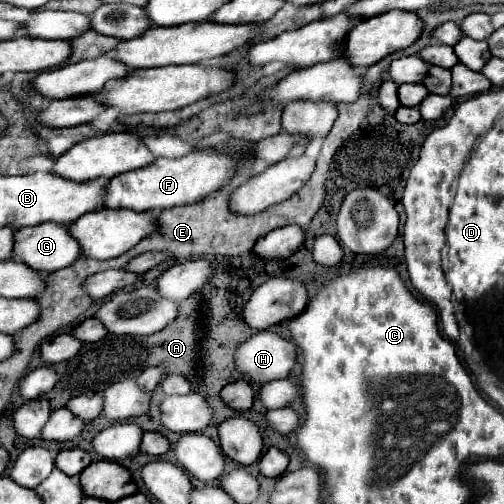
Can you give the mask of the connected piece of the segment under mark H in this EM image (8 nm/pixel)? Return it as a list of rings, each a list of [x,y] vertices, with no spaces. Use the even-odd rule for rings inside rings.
[[[256,332],[236,348],[234,366],[256,384],[286,378],[296,364],[296,346],[274,332]]]

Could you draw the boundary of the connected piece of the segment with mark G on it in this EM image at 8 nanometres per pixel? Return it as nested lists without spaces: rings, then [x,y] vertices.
[[[44,222],[20,228],[14,234],[14,258],[32,270],[56,272],[80,258],[78,242],[68,234],[66,226]]]

